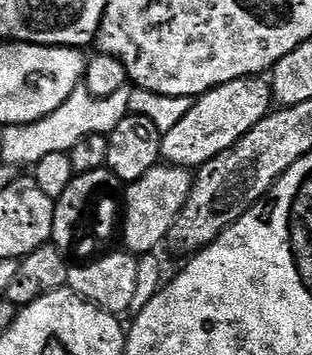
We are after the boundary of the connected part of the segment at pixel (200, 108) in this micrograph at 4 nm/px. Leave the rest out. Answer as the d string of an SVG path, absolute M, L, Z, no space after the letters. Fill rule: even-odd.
M245 76L214 88L194 100L192 110L184 114L181 122L176 122L172 130L162 133L162 160L178 168L197 170L202 165L228 150L252 126L256 126L272 111L270 85L265 79Z

